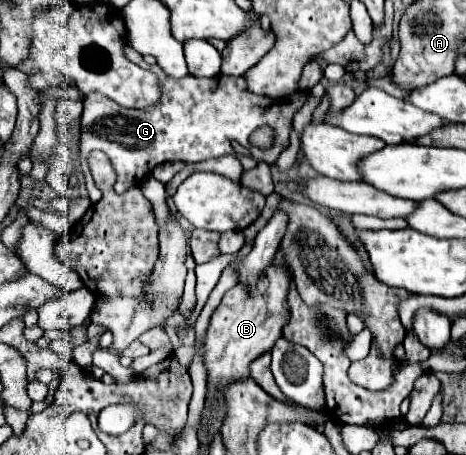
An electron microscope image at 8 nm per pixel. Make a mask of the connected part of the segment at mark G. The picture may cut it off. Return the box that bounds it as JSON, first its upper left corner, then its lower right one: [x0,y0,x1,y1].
[80,66,306,202]

